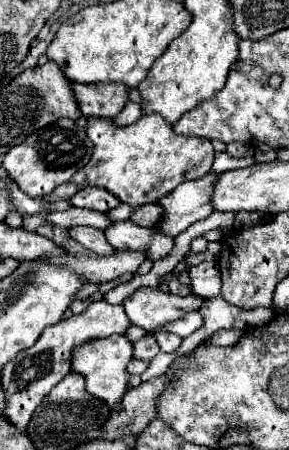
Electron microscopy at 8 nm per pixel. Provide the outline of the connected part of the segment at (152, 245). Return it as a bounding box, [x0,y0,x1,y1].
[107,221,175,261]

